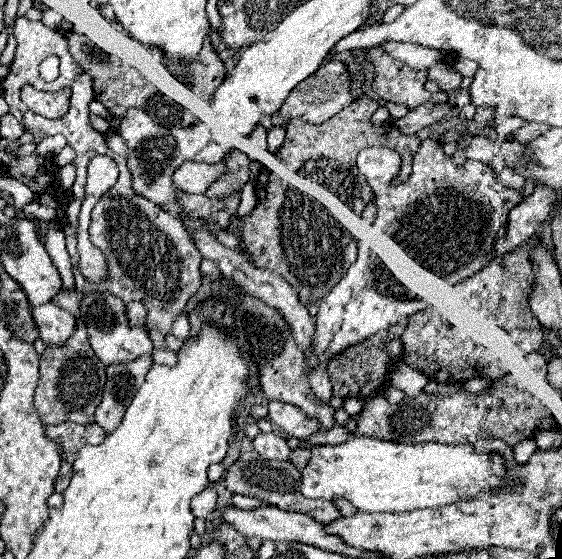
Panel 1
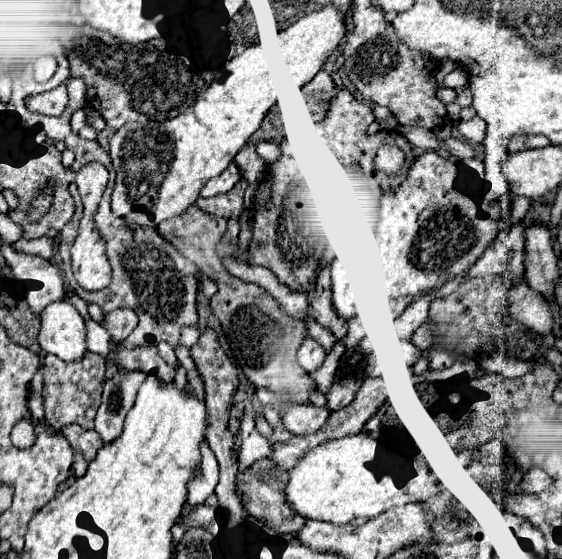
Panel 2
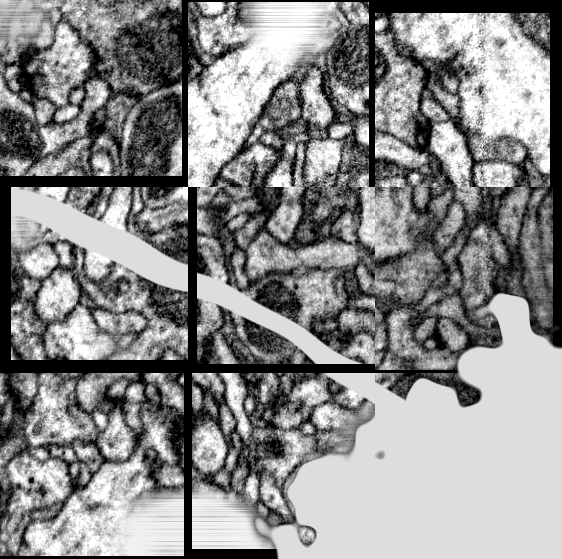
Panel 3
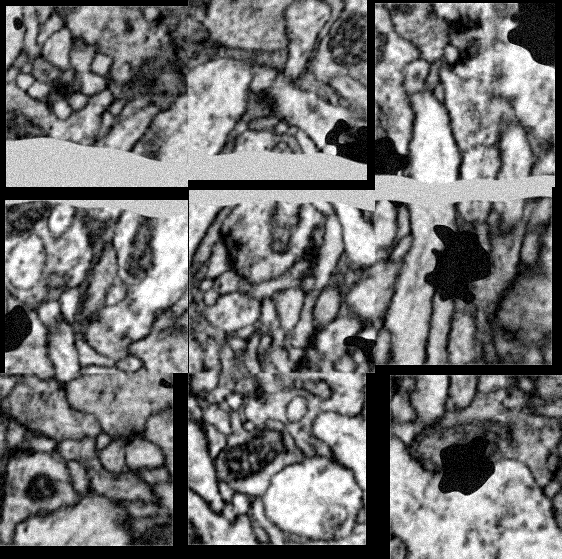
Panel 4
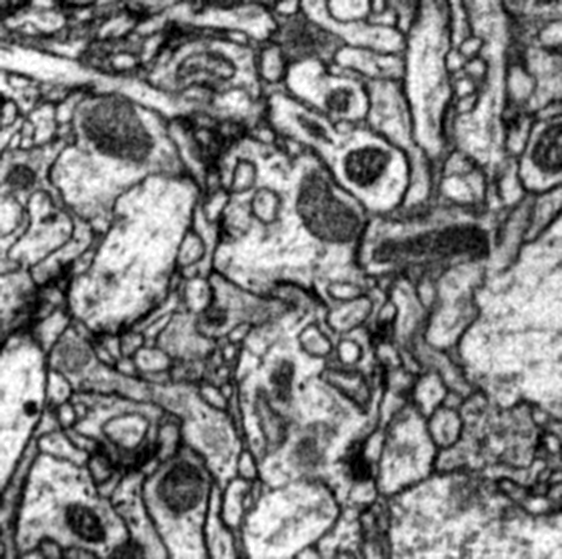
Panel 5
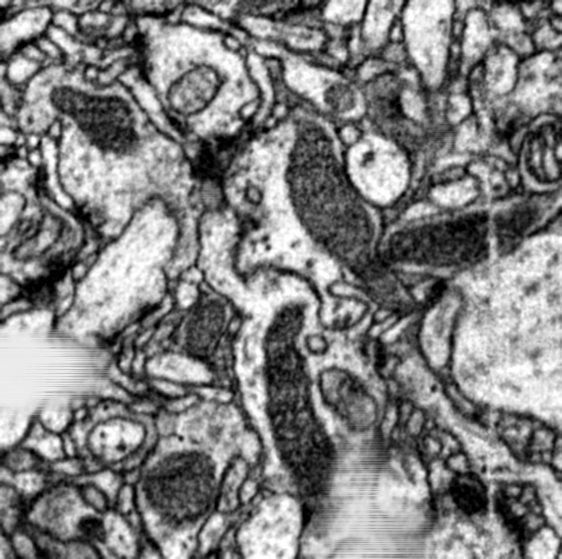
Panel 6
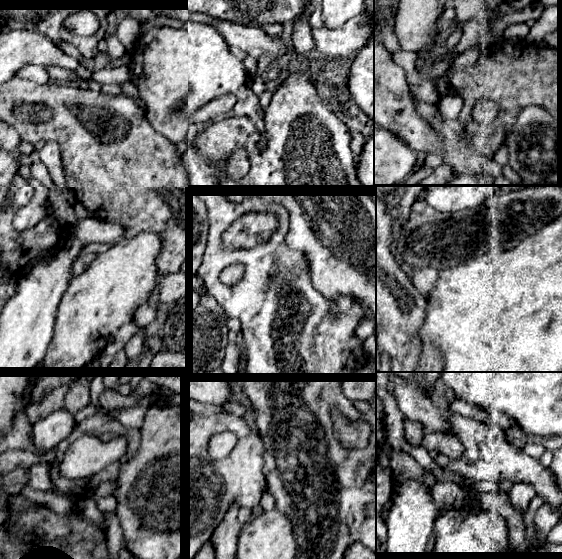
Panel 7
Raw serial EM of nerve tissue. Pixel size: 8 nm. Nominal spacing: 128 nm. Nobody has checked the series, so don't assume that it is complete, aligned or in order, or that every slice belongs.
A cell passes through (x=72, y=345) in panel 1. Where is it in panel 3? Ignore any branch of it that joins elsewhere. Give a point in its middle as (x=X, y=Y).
(x=55, y=419)

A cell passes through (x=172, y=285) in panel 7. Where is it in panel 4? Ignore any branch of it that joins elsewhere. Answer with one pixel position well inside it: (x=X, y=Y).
(x=231, y=312)

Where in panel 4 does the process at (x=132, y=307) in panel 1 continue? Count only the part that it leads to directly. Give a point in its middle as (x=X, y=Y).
(x=129, y=365)

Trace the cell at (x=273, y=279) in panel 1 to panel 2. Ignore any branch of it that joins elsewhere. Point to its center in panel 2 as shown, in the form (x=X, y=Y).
(x=312, y=355)

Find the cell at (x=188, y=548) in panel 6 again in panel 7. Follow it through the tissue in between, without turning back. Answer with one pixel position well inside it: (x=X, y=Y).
(x=164, y=498)

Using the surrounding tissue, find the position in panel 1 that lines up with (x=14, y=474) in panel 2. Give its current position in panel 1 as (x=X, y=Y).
(x=13, y=478)

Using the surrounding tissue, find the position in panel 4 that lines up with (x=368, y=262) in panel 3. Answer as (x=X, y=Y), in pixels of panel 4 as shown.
(x=355, y=300)

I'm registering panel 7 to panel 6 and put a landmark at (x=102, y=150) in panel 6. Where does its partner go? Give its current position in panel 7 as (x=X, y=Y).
(x=102, y=159)

